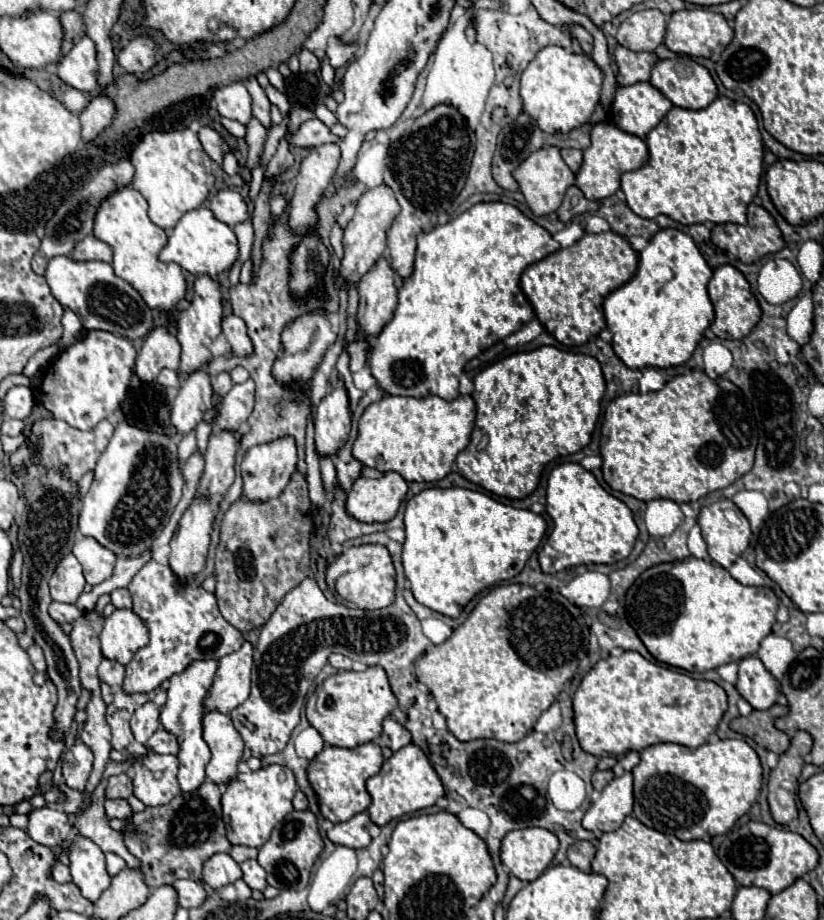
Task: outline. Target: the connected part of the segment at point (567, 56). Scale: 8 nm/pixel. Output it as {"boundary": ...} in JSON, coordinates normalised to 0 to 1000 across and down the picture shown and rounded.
{"boundary":[[[665,49],[643,66],[633,79],[631,103],[636,121],[646,125],[663,145],[689,145],[716,132],[731,99],[731,75],[714,60],[701,60],[682,51]]]}

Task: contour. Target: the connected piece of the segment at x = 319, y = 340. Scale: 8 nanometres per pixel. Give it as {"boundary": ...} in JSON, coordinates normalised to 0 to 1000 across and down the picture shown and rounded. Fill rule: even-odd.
{"boundary":[[[383,338],[379,342],[362,345],[342,362],[342,373],[345,373],[347,386],[333,395],[333,410],[342,416],[371,414],[371,418],[376,418],[376,412],[381,408],[381,399],[388,397],[398,375],[405,371],[408,371],[408,362],[400,358],[400,351],[398,351],[398,345],[393,342],[393,338]]]}

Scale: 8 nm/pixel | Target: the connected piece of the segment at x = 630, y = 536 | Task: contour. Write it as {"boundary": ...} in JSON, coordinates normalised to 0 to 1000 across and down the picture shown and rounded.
{"boundary":[[[704,503],[672,508],[665,518],[663,555],[672,564],[672,577],[653,603],[660,623],[677,623],[706,612],[748,612],[760,608],[769,597],[774,573],[767,555],[760,547],[740,538]]]}

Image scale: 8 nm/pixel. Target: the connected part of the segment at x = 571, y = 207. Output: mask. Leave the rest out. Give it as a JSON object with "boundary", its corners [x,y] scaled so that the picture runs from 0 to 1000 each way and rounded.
{"boundary":[[[694,201],[689,208],[687,208],[687,214],[684,214],[684,218],[682,218],[682,223],[680,223],[680,227],[675,229],[677,232],[677,238],[680,240],[684,240],[684,242],[689,242],[689,240],[694,240],[699,234],[706,234],[706,232],[718,232],[718,229],[726,229],[726,218],[716,218],[716,216],[711,216],[709,214],[709,210],[699,203],[699,201]]]}

